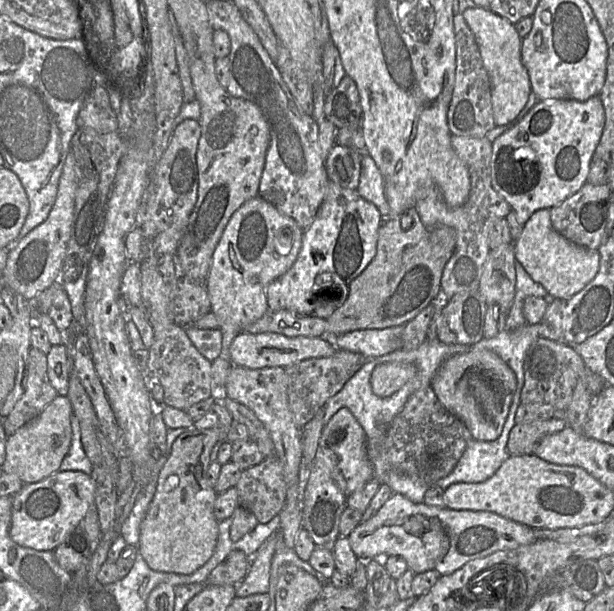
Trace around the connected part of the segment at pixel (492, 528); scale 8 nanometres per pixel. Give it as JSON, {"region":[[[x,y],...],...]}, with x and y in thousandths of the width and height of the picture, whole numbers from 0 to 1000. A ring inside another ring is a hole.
{"region":[[[642,807],[629,823],[619,831],[619,835],[601,851],[594,854],[588,854],[583,861],[580,861],[572,872],[564,879],[568,885],[570,895],[577,907],[581,910],[585,917],[604,917],[604,915],[625,915],[637,908],[647,908],[655,912],[663,926],[664,933],[669,933],[673,939],[689,938],[699,933],[712,935],[718,943],[731,941],[751,930],[756,923],[764,920],[765,917],[772,917],[777,913],[785,913],[795,910],[805,903],[818,902],[818,900],[832,900],[842,895],[865,890],[875,885],[871,877],[871,867],[857,859],[847,858],[844,854],[837,854],[831,849],[818,846],[801,838],[790,836],[765,836],[765,835],[733,835],[730,831],[712,831],[707,828],[697,828],[692,823],[673,823],[661,813],[653,809]]]}

